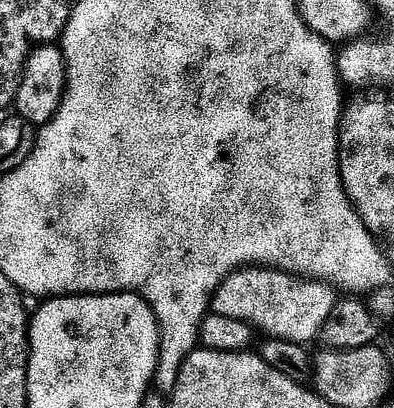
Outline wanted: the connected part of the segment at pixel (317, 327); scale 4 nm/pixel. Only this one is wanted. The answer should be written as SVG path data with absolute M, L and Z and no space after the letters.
M247 267L222 281L210 309L220 316L247 322L255 329L262 328L269 337L307 345L321 335L328 319L333 317L337 299L334 288L325 283L311 282L270 267Z

